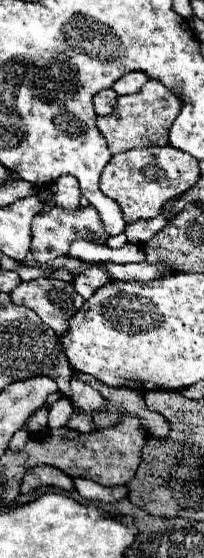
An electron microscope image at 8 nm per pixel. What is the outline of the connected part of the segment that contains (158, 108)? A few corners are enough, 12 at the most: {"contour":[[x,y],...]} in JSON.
{"contour":[[156,80],[96,126],[112,154],[168,144],[178,96]]}

